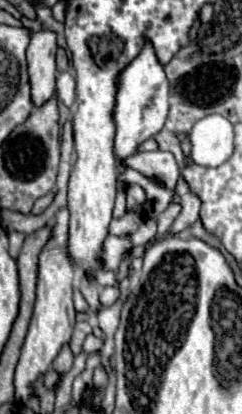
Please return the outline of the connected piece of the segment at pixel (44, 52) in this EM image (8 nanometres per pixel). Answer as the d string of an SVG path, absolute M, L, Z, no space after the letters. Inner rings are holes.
M41 29L31 33L31 43L27 47L29 61L29 79L33 105L45 103L49 95L55 93L55 51L57 51L57 33L51 29Z

